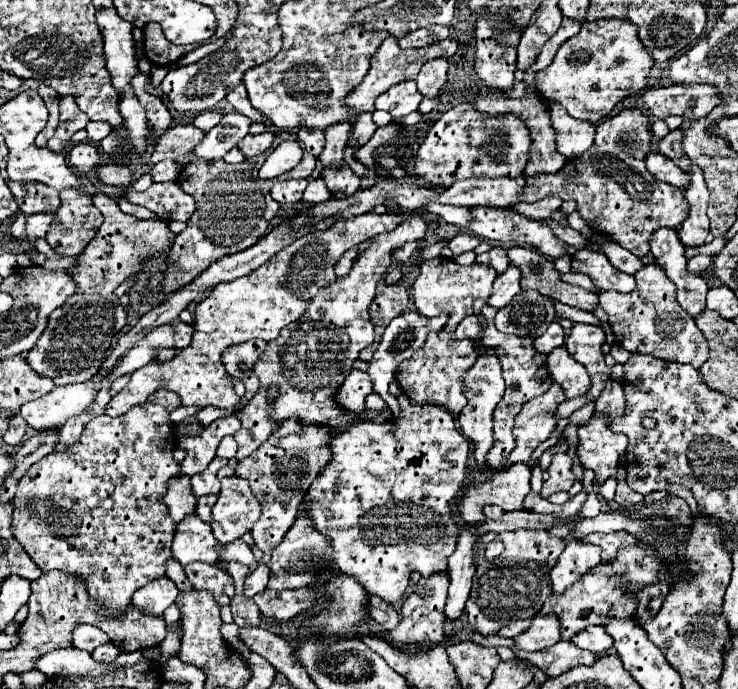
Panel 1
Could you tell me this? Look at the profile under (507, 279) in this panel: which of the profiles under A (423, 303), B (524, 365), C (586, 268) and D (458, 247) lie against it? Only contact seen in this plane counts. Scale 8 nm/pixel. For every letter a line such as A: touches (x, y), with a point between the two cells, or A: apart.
A: touches (491, 288)
B: touches (491, 306)
C: apart
D: apart

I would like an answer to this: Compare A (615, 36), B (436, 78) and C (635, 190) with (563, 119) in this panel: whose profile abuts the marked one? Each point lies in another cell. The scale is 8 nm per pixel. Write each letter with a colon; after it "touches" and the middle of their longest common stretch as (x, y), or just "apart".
A: touches (571, 115)
B: apart
C: touches (588, 147)

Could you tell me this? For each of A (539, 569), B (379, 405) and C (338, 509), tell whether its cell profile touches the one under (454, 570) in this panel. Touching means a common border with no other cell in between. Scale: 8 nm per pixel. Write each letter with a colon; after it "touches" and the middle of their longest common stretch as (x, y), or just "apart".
A: touches (473, 574)
B: apart
C: touches (454, 551)

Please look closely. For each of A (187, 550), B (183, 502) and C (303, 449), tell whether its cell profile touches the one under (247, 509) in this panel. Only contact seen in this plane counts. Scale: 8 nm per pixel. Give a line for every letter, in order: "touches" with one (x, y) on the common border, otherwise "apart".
A: touches (213, 534)
B: apart
C: touches (255, 497)

